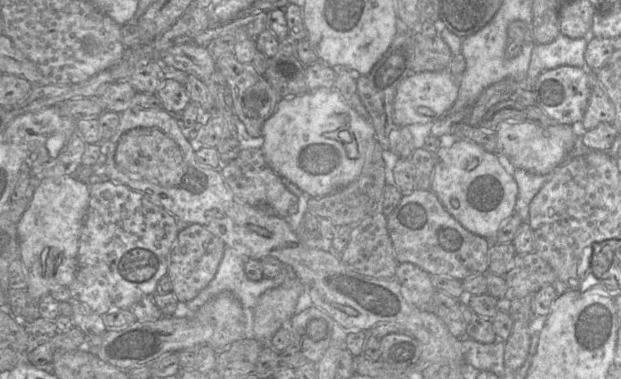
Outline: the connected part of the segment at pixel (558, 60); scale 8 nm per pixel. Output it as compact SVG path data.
M560 34L547 44L536 43L531 53L531 60L526 80L522 89L532 89L543 72L560 66L586 67L585 51L587 38L571 39Z

